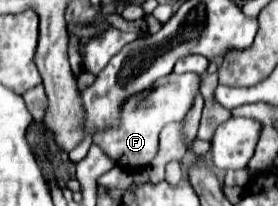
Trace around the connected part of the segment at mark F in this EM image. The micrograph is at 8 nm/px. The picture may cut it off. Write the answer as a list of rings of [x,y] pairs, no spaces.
[[[168,74],[168,76],[160,78],[150,92],[144,92],[126,102],[120,128],[98,132],[98,136],[94,136],[94,142],[110,158],[118,160],[126,170],[136,172],[138,168],[146,166],[156,156],[160,130],[170,122],[182,120],[186,116],[186,112],[192,108],[194,98],[200,94],[200,80],[202,78],[198,74]]]

